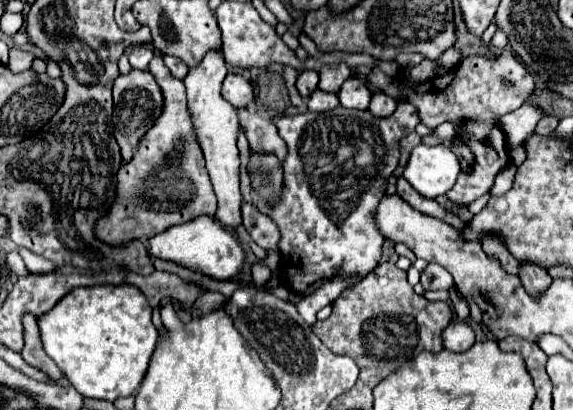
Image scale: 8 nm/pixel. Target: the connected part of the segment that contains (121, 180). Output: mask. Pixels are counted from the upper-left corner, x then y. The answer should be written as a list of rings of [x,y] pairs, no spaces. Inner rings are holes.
[[[158,53],[148,69],[164,93],[164,111],[156,119],[156,125],[142,137],[132,161],[118,169],[116,197],[108,213],[96,219],[96,239],[106,245],[126,245],[134,239],[148,239],[172,225],[192,221],[200,215],[214,217],[216,213],[216,195],[204,165],[204,153],[196,141],[192,117],[188,117],[184,81],[168,73],[168,67]]]

